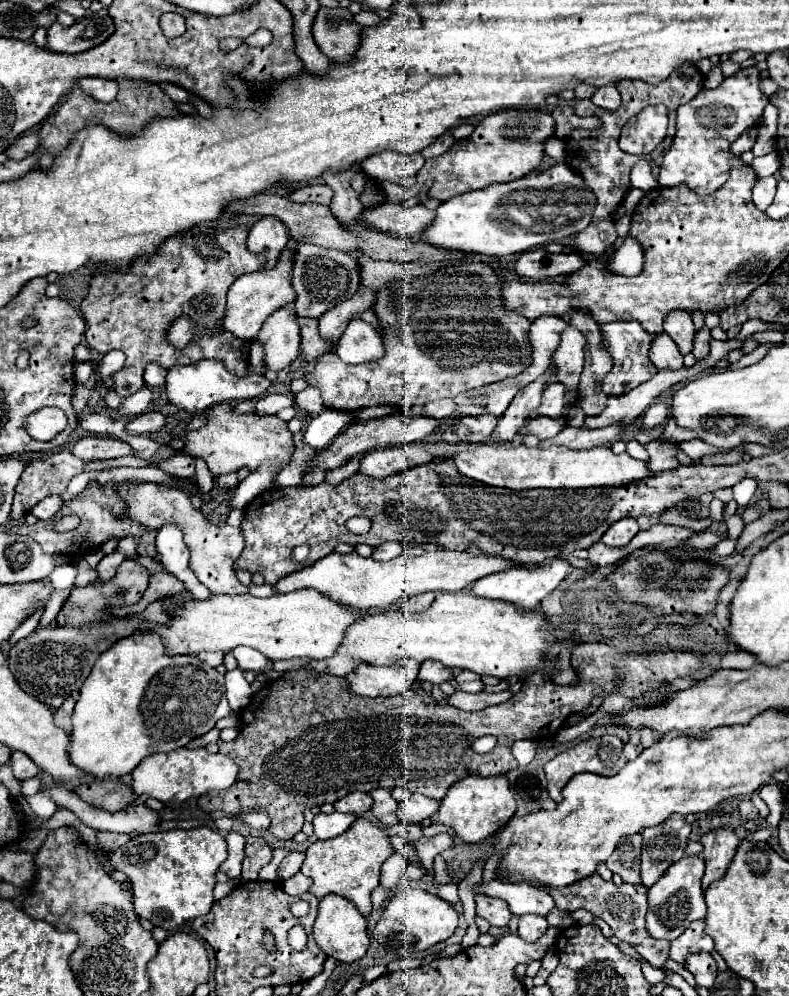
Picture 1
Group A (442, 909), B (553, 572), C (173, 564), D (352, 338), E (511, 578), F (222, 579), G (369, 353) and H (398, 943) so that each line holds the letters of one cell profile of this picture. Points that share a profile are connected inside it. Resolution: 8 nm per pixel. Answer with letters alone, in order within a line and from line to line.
A H
B E
C
D G
F

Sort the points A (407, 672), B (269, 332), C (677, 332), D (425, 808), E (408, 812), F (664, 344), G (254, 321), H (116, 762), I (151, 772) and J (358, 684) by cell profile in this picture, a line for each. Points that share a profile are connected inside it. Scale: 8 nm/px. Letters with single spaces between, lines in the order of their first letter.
A J
B
C
D E
F
G
H
I

